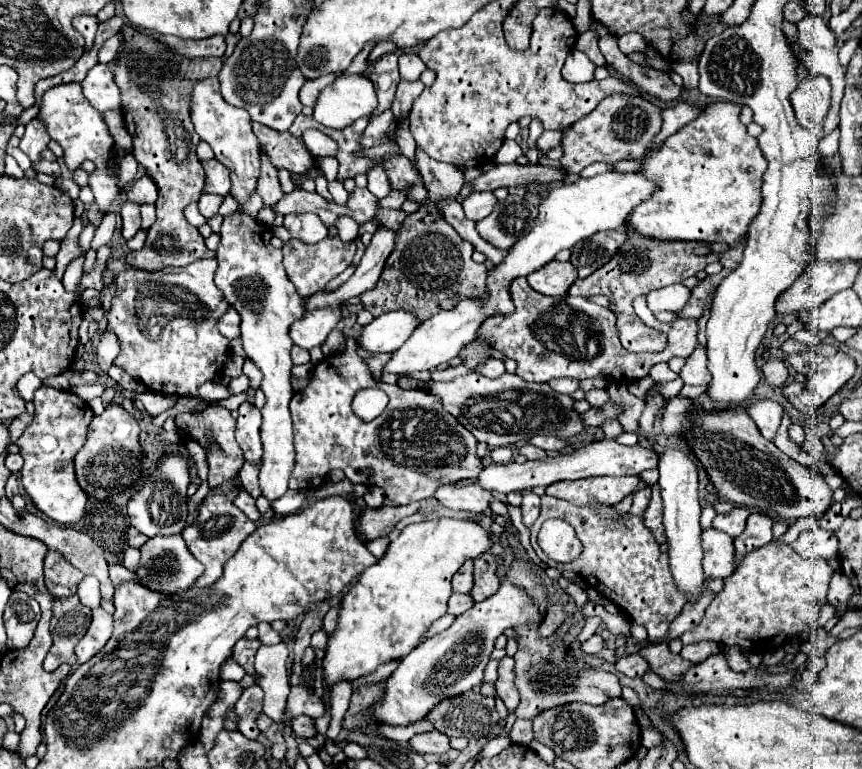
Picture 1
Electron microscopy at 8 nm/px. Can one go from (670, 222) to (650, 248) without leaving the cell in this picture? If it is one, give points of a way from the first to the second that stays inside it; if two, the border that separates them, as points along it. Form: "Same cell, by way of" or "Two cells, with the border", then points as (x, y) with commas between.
Two cells, with the border (626, 229), (634, 231), (637, 235), (642, 235), (643, 237), (648, 237), (651, 239), (658, 239), (662, 242), (694, 241), (698, 242), (698, 244)

